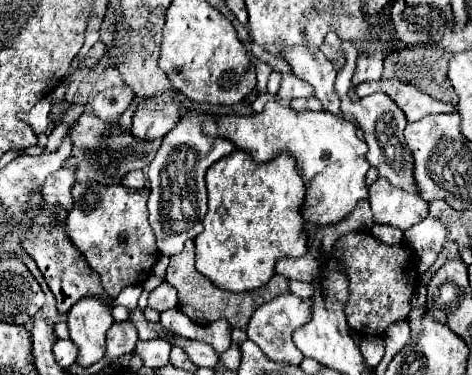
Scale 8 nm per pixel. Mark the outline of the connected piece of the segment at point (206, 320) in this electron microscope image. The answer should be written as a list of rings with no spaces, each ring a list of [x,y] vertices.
[[[189,240],[189,244],[185,244],[181,254],[171,258],[165,280],[179,294],[179,310],[183,314],[187,314],[195,324],[207,326],[207,324],[213,324],[215,320],[227,320],[231,328],[241,328],[241,330],[247,330],[251,314],[261,304],[273,300],[275,296],[281,296],[281,294],[289,292],[289,280],[285,280],[283,276],[277,276],[277,274],[265,286],[261,286],[257,290],[251,290],[251,292],[243,292],[243,294],[233,294],[233,292],[217,288],[209,278],[205,278],[201,272],[195,270],[195,244],[193,244],[193,240]]]

